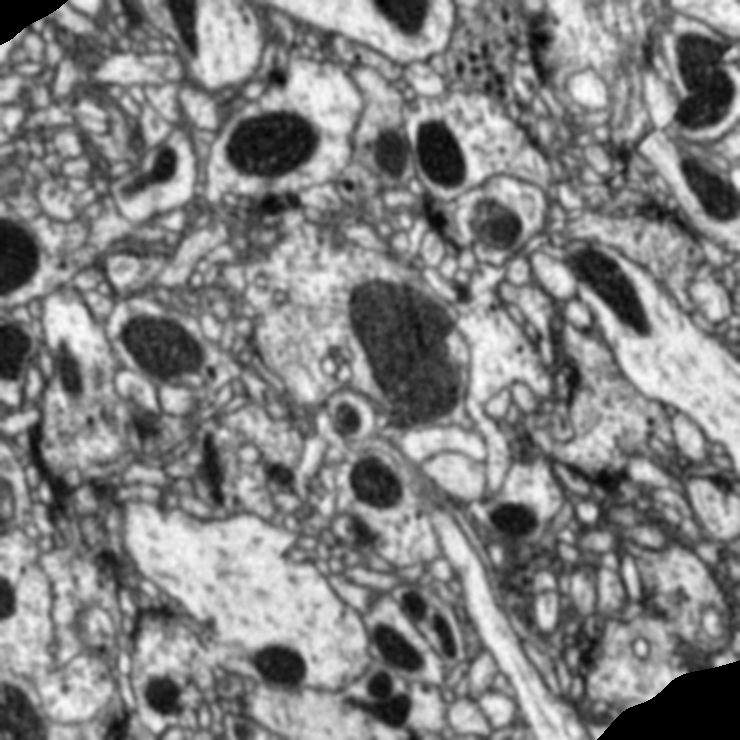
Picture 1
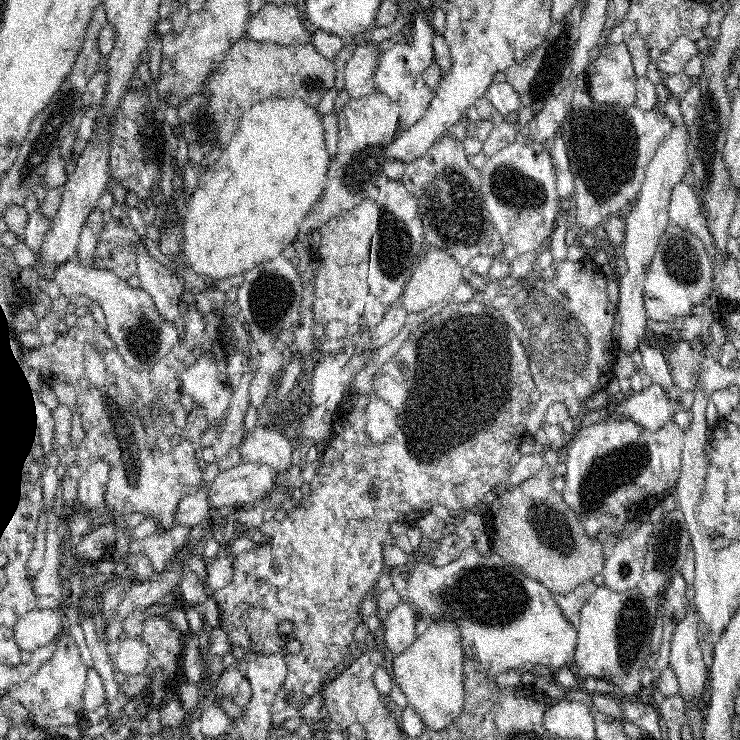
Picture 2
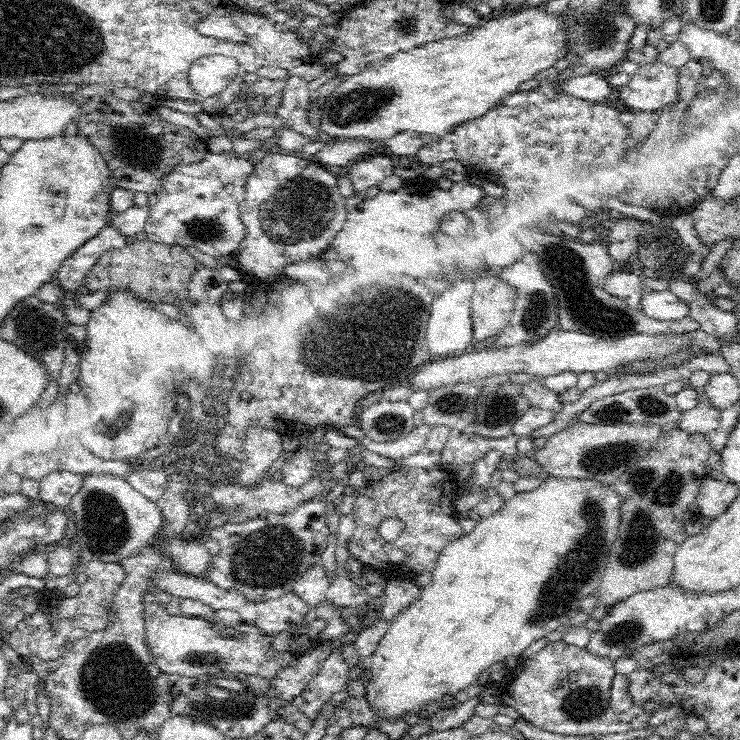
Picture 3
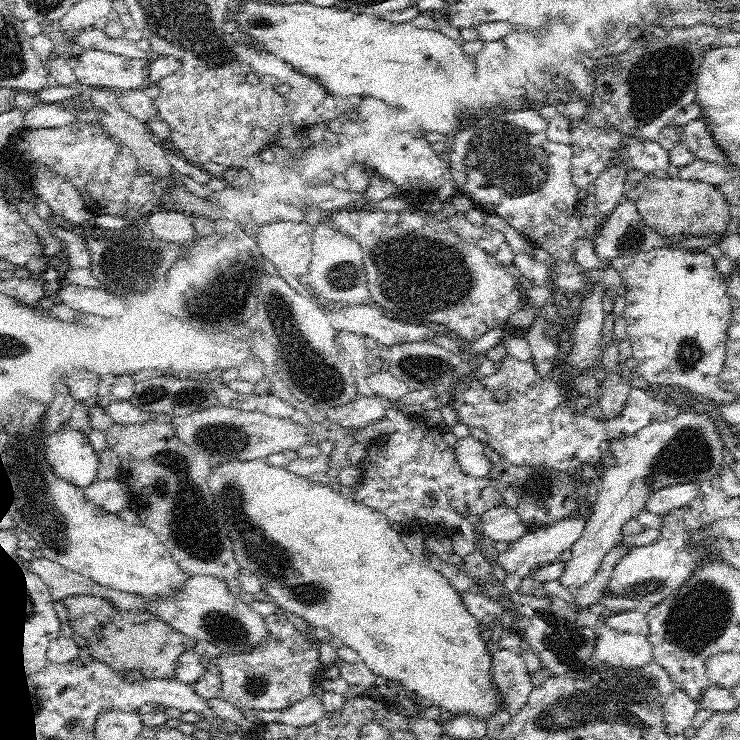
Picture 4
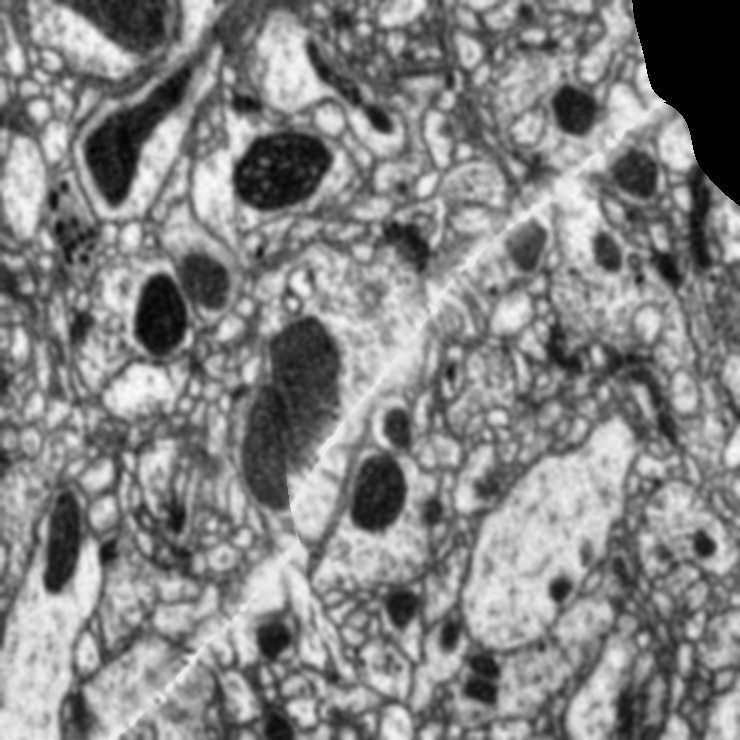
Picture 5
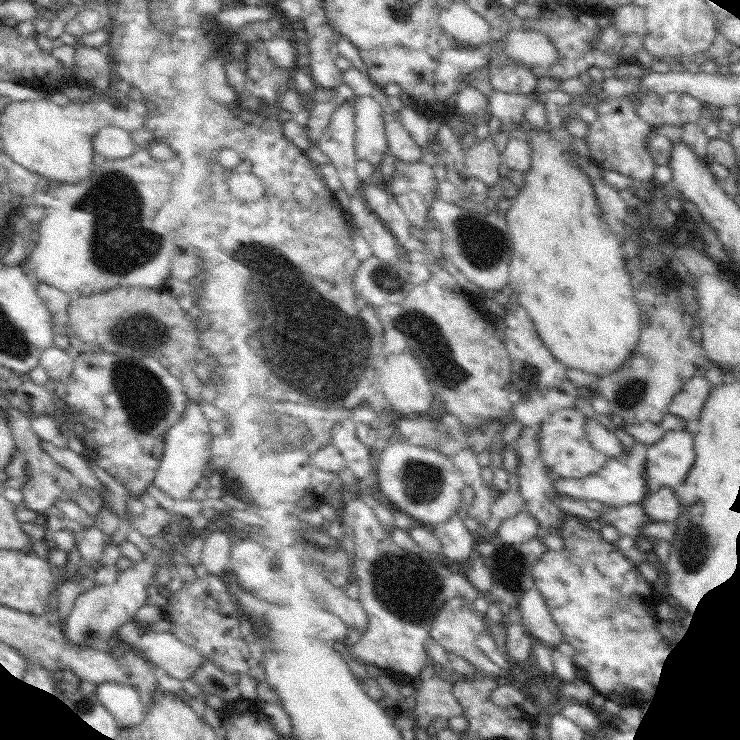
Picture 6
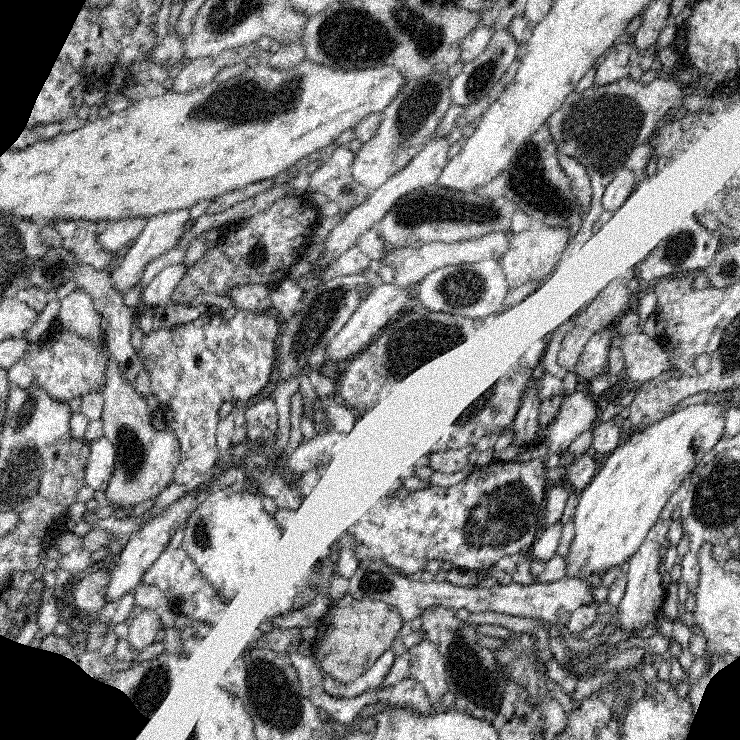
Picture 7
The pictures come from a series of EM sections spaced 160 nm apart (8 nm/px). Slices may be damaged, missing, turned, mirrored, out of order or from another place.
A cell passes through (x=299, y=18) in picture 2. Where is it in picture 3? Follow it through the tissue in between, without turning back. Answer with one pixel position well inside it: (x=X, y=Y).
(x=714, y=495)

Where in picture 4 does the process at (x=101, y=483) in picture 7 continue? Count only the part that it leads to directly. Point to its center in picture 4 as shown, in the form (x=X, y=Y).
(x=663, y=500)

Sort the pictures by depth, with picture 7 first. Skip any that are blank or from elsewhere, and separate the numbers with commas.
7, 4, 3, 1, 5, 6, 2

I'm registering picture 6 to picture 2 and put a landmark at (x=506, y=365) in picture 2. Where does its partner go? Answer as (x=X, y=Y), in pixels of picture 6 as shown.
(x=291, y=380)

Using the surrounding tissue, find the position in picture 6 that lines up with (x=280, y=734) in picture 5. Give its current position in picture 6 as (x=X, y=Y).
(x=531, y=556)

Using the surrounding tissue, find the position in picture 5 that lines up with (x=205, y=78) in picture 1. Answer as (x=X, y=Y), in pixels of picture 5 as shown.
(x=313, y=72)

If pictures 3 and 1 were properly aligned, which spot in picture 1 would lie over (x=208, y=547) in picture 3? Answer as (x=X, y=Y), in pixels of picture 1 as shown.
(x=159, y=290)

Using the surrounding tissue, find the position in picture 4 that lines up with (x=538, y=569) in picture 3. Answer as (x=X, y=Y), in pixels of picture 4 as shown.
(x=288, y=544)

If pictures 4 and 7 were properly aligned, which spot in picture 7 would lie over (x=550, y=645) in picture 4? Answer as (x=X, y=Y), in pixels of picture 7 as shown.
(x=66, y=259)

